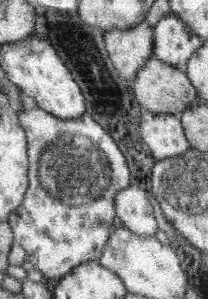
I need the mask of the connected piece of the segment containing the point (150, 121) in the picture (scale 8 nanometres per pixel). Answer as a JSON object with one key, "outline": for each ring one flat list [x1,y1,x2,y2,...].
{"outline":[[148,109,142,111,140,135,157,161,187,153,191,142,186,136,180,117,173,114,156,114]]}

